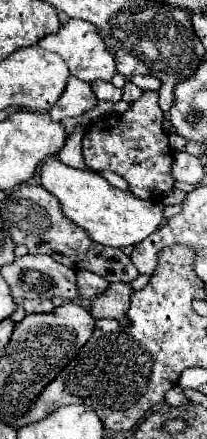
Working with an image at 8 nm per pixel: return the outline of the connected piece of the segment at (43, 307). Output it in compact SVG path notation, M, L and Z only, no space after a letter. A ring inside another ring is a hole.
M24 300L22 306L24 306L26 314L30 314L30 312L44 312L46 314L46 312L54 310L52 300Z

